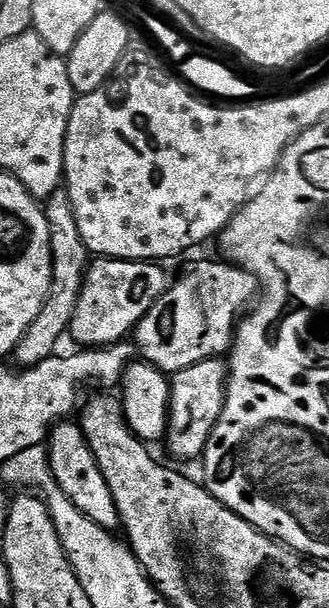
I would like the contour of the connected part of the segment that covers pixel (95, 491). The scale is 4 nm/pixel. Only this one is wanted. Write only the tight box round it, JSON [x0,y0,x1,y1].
[47,422,121,530]

